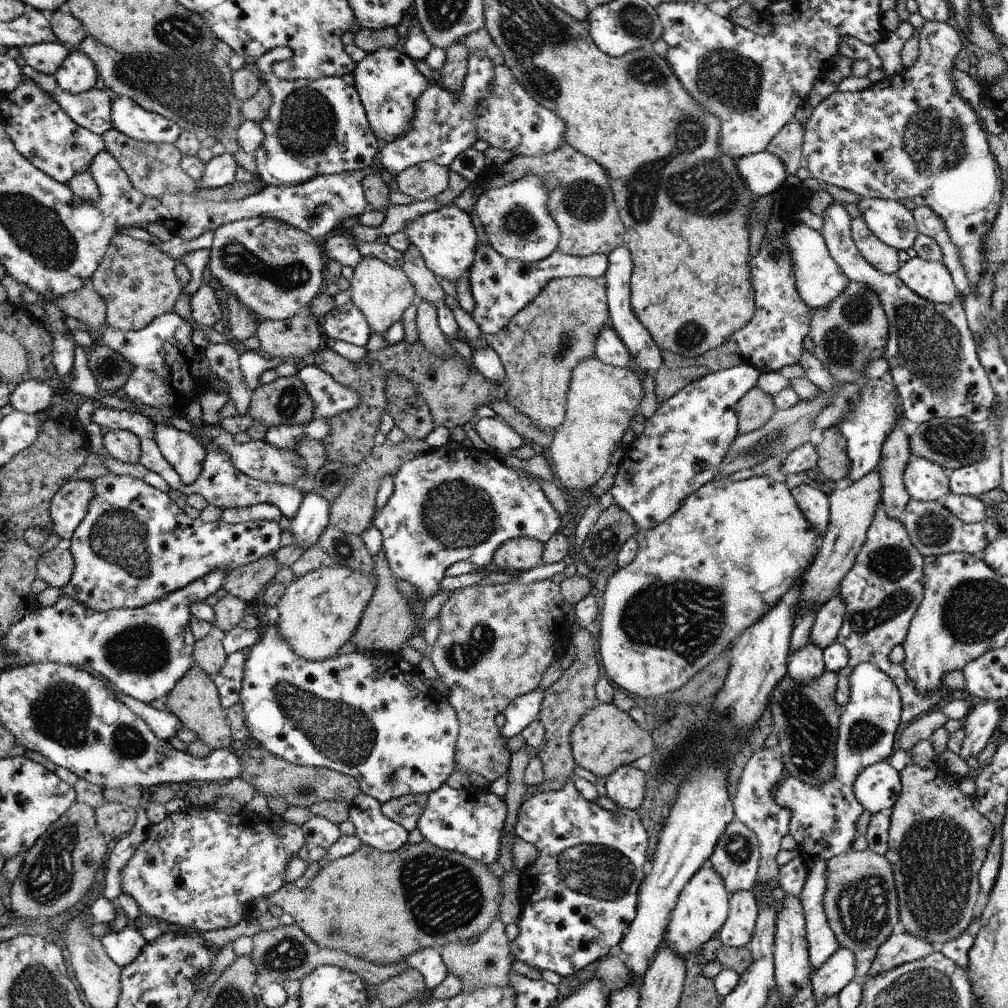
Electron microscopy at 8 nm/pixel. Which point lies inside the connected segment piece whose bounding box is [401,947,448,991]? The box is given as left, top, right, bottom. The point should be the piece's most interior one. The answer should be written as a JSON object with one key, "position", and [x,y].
{"position":[428,961]}

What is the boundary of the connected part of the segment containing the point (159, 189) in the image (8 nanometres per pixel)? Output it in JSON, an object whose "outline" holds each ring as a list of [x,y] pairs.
{"outline":[[[115,129],[108,130],[101,138],[105,140],[105,150],[121,164],[122,170],[129,175],[130,183],[142,194],[159,198],[166,192],[191,194],[196,191],[196,182],[181,167],[182,154],[175,144],[136,141]]]}

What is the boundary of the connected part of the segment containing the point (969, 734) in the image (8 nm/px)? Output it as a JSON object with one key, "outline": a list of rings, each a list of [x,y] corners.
{"outline":[[[996,701],[977,704],[966,714],[965,733],[959,756],[966,761],[970,756],[978,757],[985,746],[993,740],[1002,720],[1002,711]]]}

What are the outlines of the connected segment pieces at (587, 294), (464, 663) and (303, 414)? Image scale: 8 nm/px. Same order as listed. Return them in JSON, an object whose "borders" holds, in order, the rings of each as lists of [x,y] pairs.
{"borders":[[[[578,276],[552,280],[503,330],[496,334],[484,335],[486,342],[498,354],[504,366],[508,384],[508,404],[514,406],[516,412],[524,414],[540,430],[557,431],[565,420],[567,394],[574,368],[582,360],[595,357],[598,334],[606,327],[612,327],[612,320],[607,306],[605,276]]],[[[551,579],[531,584],[520,584],[517,581],[506,582],[506,584],[478,584],[450,592],[450,598],[446,600],[438,616],[440,618],[440,634],[431,647],[428,657],[432,661],[440,680],[442,680],[450,690],[448,703],[455,709],[458,723],[460,724],[458,742],[456,744],[456,771],[462,770],[462,772],[466,773],[475,772],[483,776],[490,784],[498,780],[500,776],[504,776],[506,772],[509,772],[509,768],[512,765],[511,752],[507,749],[507,740],[501,734],[501,729],[495,724],[495,718],[498,714],[503,713],[512,703],[512,700],[516,700],[517,697],[536,690],[540,682],[542,682],[542,675],[554,662],[560,660],[561,654],[568,644],[567,637],[569,628],[561,610],[563,601],[559,586],[554,584]]],[[[296,375],[286,376],[286,378],[277,378],[270,384],[261,383],[252,393],[252,401],[250,402],[250,413],[254,421],[267,426],[306,426],[314,419],[314,402],[310,400],[304,384]]]]}

